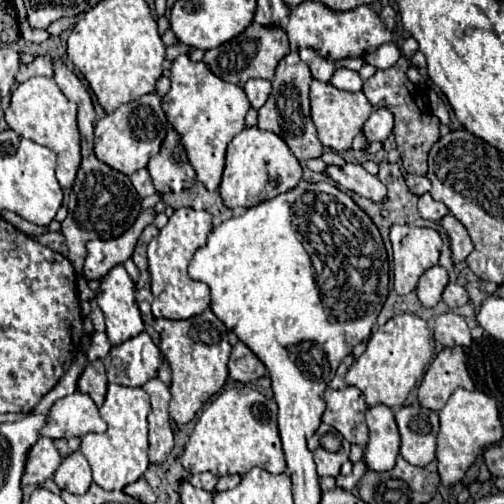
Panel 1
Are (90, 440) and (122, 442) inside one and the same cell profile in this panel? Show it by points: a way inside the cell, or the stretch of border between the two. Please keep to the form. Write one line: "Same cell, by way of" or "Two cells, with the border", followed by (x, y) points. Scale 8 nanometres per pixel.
Same cell, by way of (112, 453)

